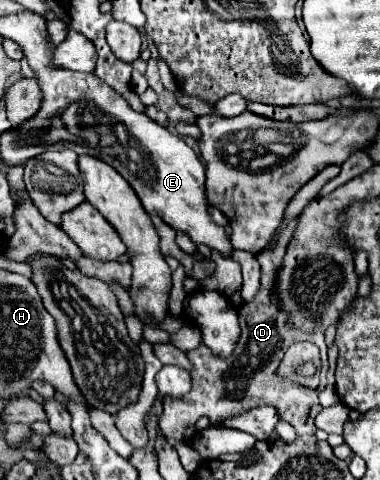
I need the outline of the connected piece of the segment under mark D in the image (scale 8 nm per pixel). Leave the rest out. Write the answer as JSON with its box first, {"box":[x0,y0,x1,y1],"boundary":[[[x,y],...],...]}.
{"box":[160,218,326,446],"boundary":[[[292,218],[288,222],[288,226],[282,230],[278,242],[266,250],[260,252],[256,258],[262,266],[262,278],[260,278],[260,288],[256,292],[256,296],[252,298],[252,302],[242,304],[238,308],[240,314],[240,328],[242,334],[238,338],[236,350],[234,354],[224,360],[220,356],[210,356],[210,348],[200,344],[198,348],[188,352],[188,360],[192,364],[192,388],[186,396],[182,398],[164,398],[164,414],[160,420],[160,428],[166,436],[166,440],[170,442],[170,446],[174,446],[174,442],[184,442],[190,444],[192,438],[196,436],[196,422],[206,416],[212,424],[224,420],[226,416],[240,416],[252,408],[258,406],[258,398],[250,396],[250,392],[246,390],[246,374],[260,374],[264,370],[266,364],[270,364],[272,360],[278,360],[284,356],[284,352],[294,344],[294,342],[314,342],[320,344],[320,350],[326,352],[326,342],[324,342],[324,330],[316,330],[316,332],[300,332],[288,326],[288,314],[280,308],[280,300],[276,298],[276,280],[278,280],[278,272],[280,272],[280,264],[284,260],[284,252],[288,246],[288,240],[292,240],[292,232],[296,230],[296,218]]]}

